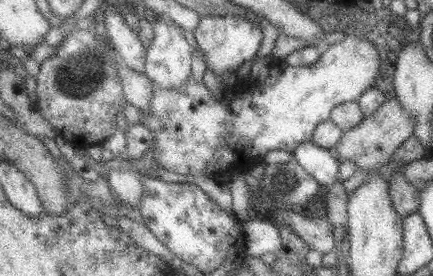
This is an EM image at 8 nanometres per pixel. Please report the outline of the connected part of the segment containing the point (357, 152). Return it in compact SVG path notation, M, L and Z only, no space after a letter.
M395 97L387 99L373 115L365 117L356 127L344 132L332 151L340 163L353 161L362 170L378 168L391 161L398 146L401 146L412 133L414 133L414 120Z

